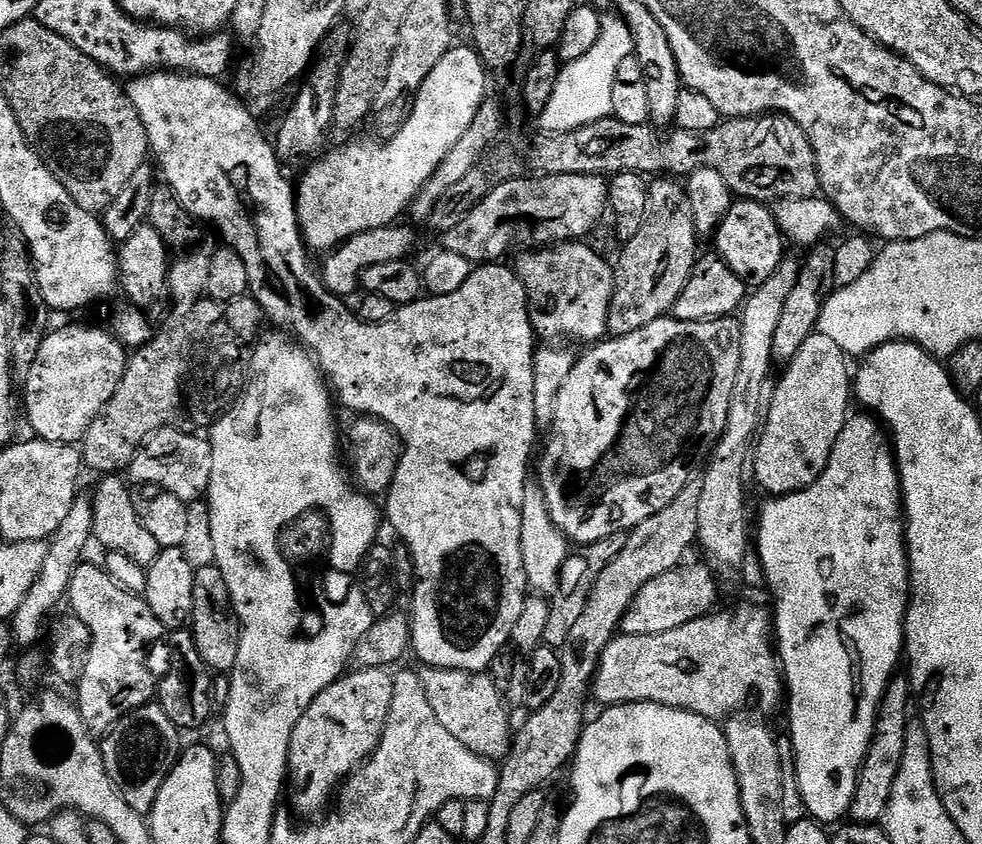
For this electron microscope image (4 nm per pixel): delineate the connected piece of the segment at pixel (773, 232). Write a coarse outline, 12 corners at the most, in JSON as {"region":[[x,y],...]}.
{"region":[[733,203],[715,251],[759,286],[781,271],[786,237],[773,209]]}

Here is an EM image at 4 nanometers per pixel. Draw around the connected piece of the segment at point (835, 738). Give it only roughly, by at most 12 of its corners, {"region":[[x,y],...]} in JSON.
{"region":[[871,414],[768,498],[791,759],[849,815],[905,655],[900,471]]}

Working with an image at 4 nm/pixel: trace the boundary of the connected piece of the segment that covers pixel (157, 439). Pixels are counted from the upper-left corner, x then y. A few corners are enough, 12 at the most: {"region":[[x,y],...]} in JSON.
{"region":[[161,428],[137,450],[140,484],[203,501],[214,458],[207,439]]}

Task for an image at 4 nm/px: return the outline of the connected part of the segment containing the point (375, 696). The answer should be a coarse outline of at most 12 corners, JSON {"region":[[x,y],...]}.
{"region":[[349,671],[298,718],[286,784],[304,815],[380,745],[393,673]]}

